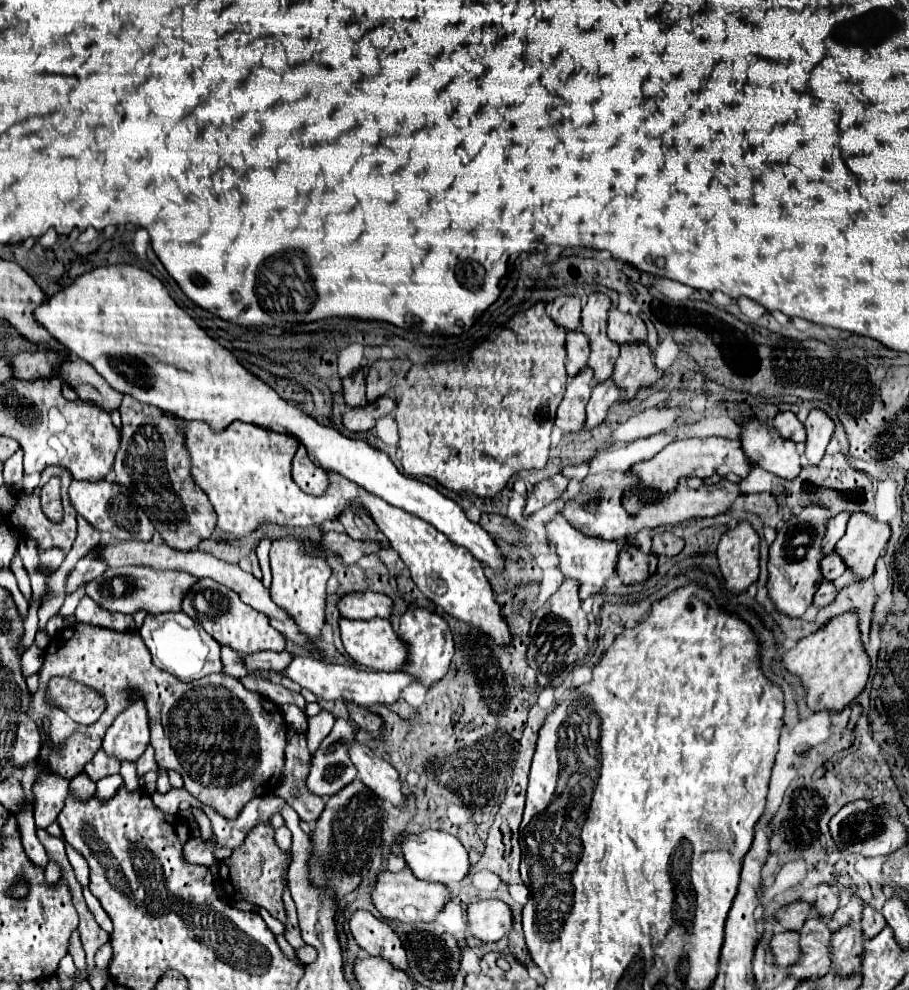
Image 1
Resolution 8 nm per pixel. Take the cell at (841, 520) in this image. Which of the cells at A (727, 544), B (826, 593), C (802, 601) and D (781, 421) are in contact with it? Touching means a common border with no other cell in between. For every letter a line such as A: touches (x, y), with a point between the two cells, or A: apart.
A: apart
B: apart
C: touches (824, 535)
D: apart

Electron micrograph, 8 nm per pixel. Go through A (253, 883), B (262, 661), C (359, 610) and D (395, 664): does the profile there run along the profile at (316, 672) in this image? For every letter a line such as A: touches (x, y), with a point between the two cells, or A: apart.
A: apart
B: touches (287, 665)
C: apart
D: touches (376, 670)

